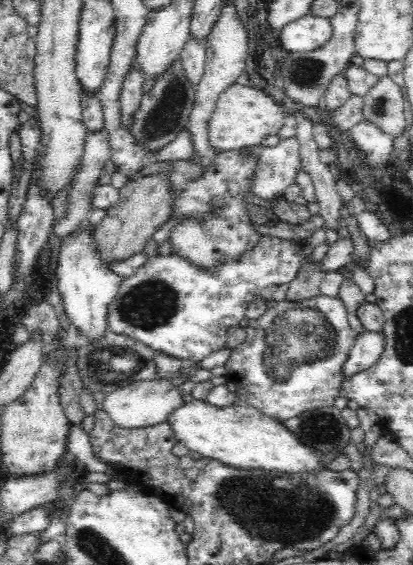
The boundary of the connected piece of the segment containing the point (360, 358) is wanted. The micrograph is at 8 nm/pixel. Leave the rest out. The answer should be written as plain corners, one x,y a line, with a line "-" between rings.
366,330
361,332
351,348
348,360
344,363
344,378
370,368
380,358
385,346
386,341
383,331

